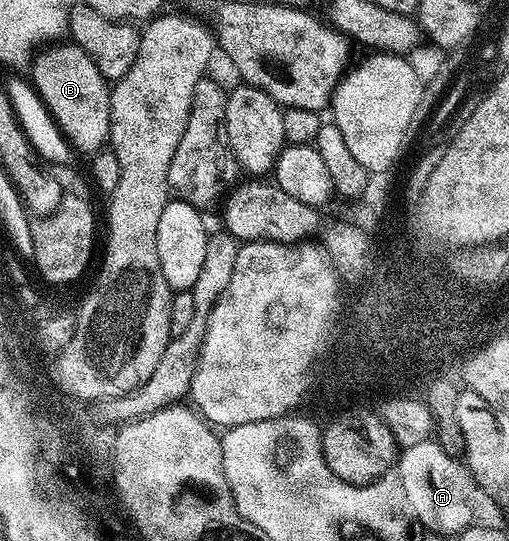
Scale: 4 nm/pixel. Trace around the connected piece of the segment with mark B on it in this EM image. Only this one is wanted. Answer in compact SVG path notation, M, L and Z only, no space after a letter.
M63 43L48 44L34 54L29 81L70 142L70 148L94 155L108 144L111 136L111 89L97 71L94 59L80 45L59 44Z

